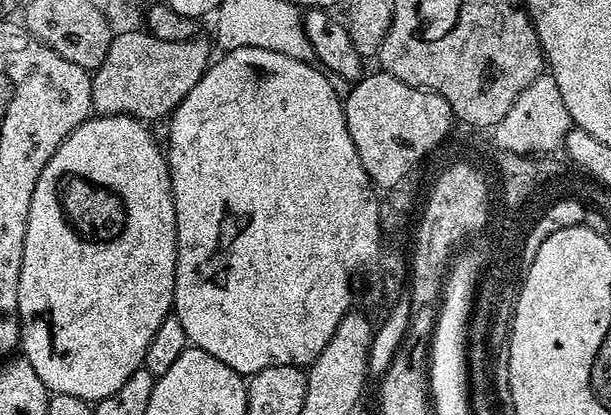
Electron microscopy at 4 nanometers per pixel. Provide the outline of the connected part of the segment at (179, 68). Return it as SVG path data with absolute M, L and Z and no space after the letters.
M147 30L112 35L109 54L91 78L92 109L101 116L133 116L144 122L170 117L212 63L212 45L199 39L162 41Z

